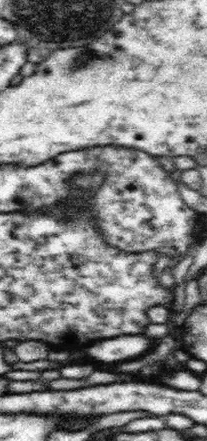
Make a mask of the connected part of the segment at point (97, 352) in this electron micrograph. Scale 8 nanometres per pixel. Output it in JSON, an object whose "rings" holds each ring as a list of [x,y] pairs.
{"rings":[[[118,336],[90,346],[88,354],[100,362],[122,362],[144,354],[148,348],[150,348],[150,340],[142,336]]]}

